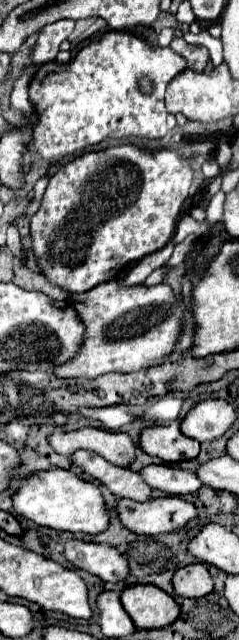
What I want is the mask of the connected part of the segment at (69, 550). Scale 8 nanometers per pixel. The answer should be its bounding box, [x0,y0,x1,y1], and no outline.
[63,539,129,581]

